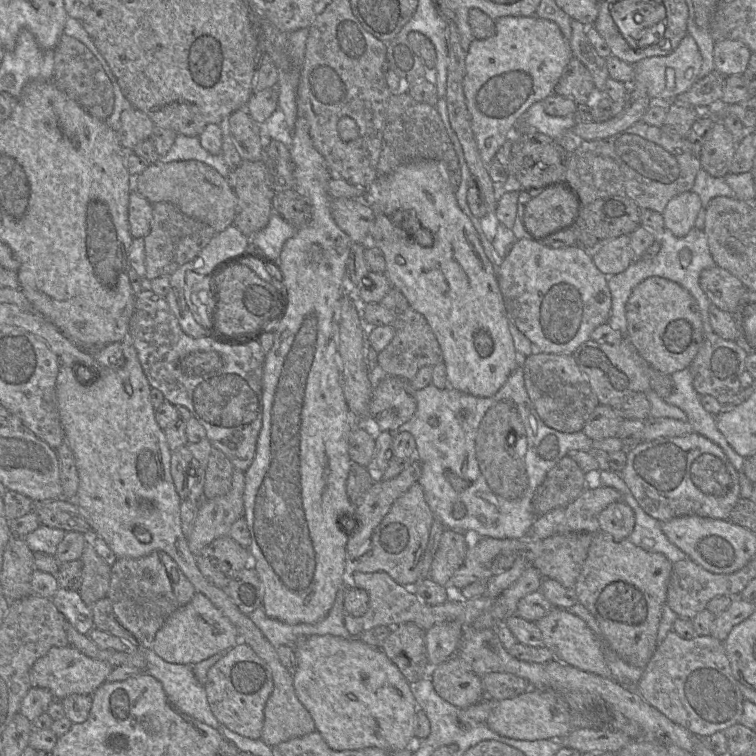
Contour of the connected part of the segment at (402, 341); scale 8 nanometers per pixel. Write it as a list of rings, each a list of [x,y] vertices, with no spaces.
[[[410,307],[398,314],[393,323],[394,336],[389,344],[377,353],[377,364],[388,376],[411,381],[424,366],[435,366],[443,362],[440,345],[425,317]]]

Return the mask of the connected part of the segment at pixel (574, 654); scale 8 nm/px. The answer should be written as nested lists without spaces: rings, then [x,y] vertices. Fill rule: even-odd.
[[[554,606],[545,616],[535,622],[544,646],[554,655],[554,660],[605,678],[612,678],[604,656],[604,644],[587,626],[585,621],[567,609]]]

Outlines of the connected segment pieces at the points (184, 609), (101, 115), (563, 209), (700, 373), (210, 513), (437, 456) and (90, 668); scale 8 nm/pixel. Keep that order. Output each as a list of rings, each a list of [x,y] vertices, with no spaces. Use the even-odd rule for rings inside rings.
[[[195,592],[193,598],[170,615],[163,626],[157,631],[151,649],[168,663],[193,665],[217,653],[228,651],[238,642],[240,642],[238,631],[230,620],[205,595]]]
[[[66,34],[61,35],[53,50],[53,83],[91,116],[105,121],[112,113],[114,94],[112,84],[99,61],[81,41]]]
[[[563,183],[532,196],[524,208],[524,227],[534,236],[572,223],[579,208],[579,200]]]
[[[716,333],[705,335],[698,353],[689,366],[694,389],[701,396],[713,396],[721,405],[728,403],[742,390],[740,376],[746,370],[747,355],[735,340],[725,340]]]
[[[234,469],[229,491],[212,499],[203,499],[196,509],[188,547],[196,555],[216,538],[227,536],[231,525],[243,516],[244,472]]]
[[[521,364],[514,369],[499,391],[489,398],[475,397],[453,389],[450,386],[447,386],[445,389],[439,389],[430,383],[426,387],[415,391],[415,399],[416,411],[412,418],[401,425],[398,429],[390,433],[393,434],[394,438],[396,434],[407,431],[414,437],[416,442],[415,459],[420,463],[421,466],[421,475],[418,483],[423,487],[425,499],[433,512],[434,517],[438,518],[444,524],[445,528],[453,529],[460,533],[467,530],[474,530],[482,536],[498,539],[521,539],[527,537],[532,524],[536,520],[536,516],[532,511],[532,498],[537,487],[545,479],[548,471],[567,455],[573,454],[576,451],[592,452],[593,450],[593,440],[582,432],[582,430],[573,433],[560,432],[548,427],[541,420],[525,389],[524,375]],[[433,416],[438,419],[438,425],[436,427],[429,424],[429,418]],[[549,435],[555,436],[558,441],[558,454],[554,459],[544,459],[538,453],[539,444]]]
[[[72,646],[52,647],[40,657],[30,670],[32,687],[48,689],[56,700],[62,700],[69,695],[92,695],[102,685],[113,667],[103,661],[87,657]]]

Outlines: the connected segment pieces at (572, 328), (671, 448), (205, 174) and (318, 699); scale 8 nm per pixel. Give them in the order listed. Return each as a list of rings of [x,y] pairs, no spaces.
[[[532,239],[515,240],[509,252],[502,259],[499,267],[496,269],[496,277],[500,292],[502,294],[505,309],[509,320],[512,320],[518,330],[541,352],[555,354],[573,354],[573,352],[583,343],[590,340],[592,331],[607,323],[611,309],[611,294],[607,285],[605,275],[595,266],[591,253],[579,245],[565,248],[550,248],[541,242]]]
[[[692,432],[681,437],[642,441],[626,450],[627,462],[620,475],[649,516],[659,522],[690,515],[728,520],[740,498],[739,476],[717,444]]]
[[[198,160],[172,161],[169,163],[155,162],[146,167],[133,179],[133,189],[146,198],[151,204],[169,202],[178,207],[185,215],[202,221],[211,226],[217,233],[233,224],[237,203],[229,178],[221,176],[214,168]]]
[[[311,635],[297,640],[294,650],[297,660],[293,673],[295,694],[331,749],[343,751],[377,747],[395,751],[415,745],[418,706],[411,685],[382,649],[371,647],[358,637],[345,639],[332,635]]]

